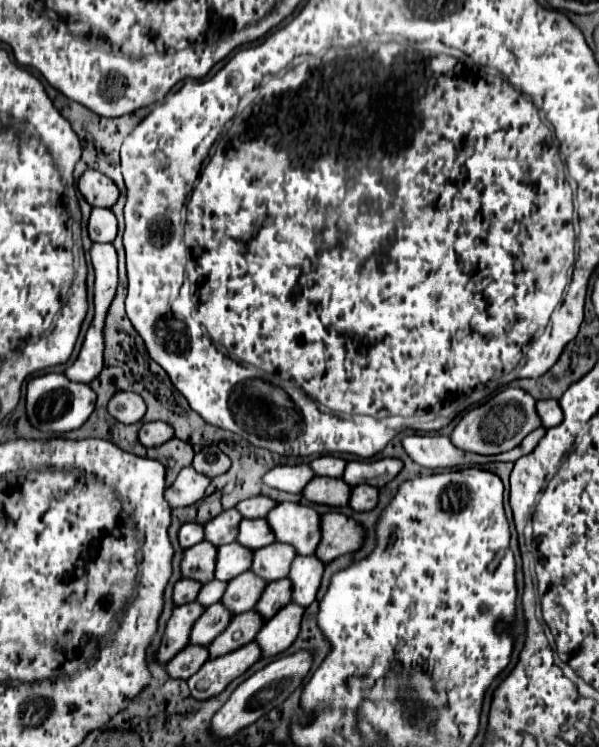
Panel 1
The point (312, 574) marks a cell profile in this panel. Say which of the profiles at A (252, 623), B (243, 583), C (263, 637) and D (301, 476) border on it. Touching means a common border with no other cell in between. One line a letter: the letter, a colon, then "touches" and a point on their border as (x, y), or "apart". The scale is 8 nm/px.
A: apart
B: apart
C: touches (298, 604)
D: apart

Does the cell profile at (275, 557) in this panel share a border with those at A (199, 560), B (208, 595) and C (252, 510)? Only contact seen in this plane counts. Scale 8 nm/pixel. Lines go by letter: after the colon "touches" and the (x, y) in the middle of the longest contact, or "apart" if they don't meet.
A: apart
B: apart
C: apart

